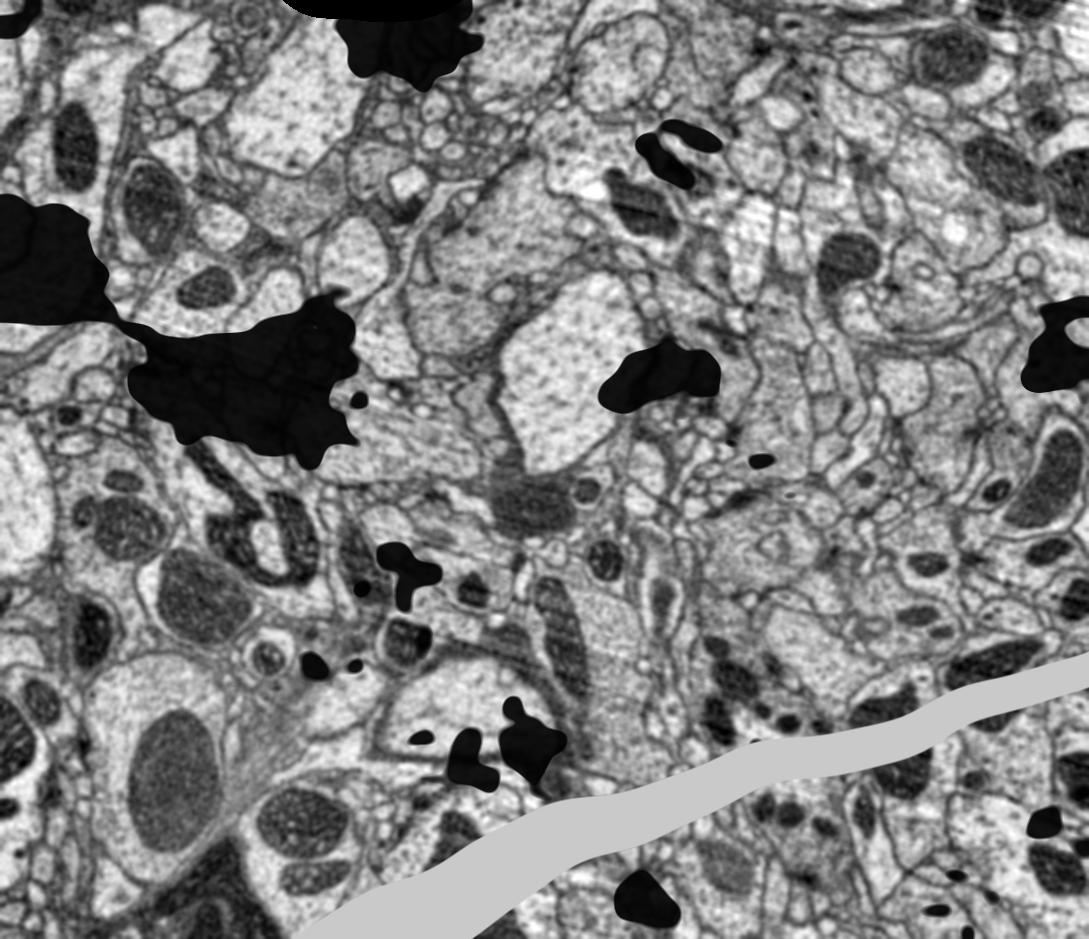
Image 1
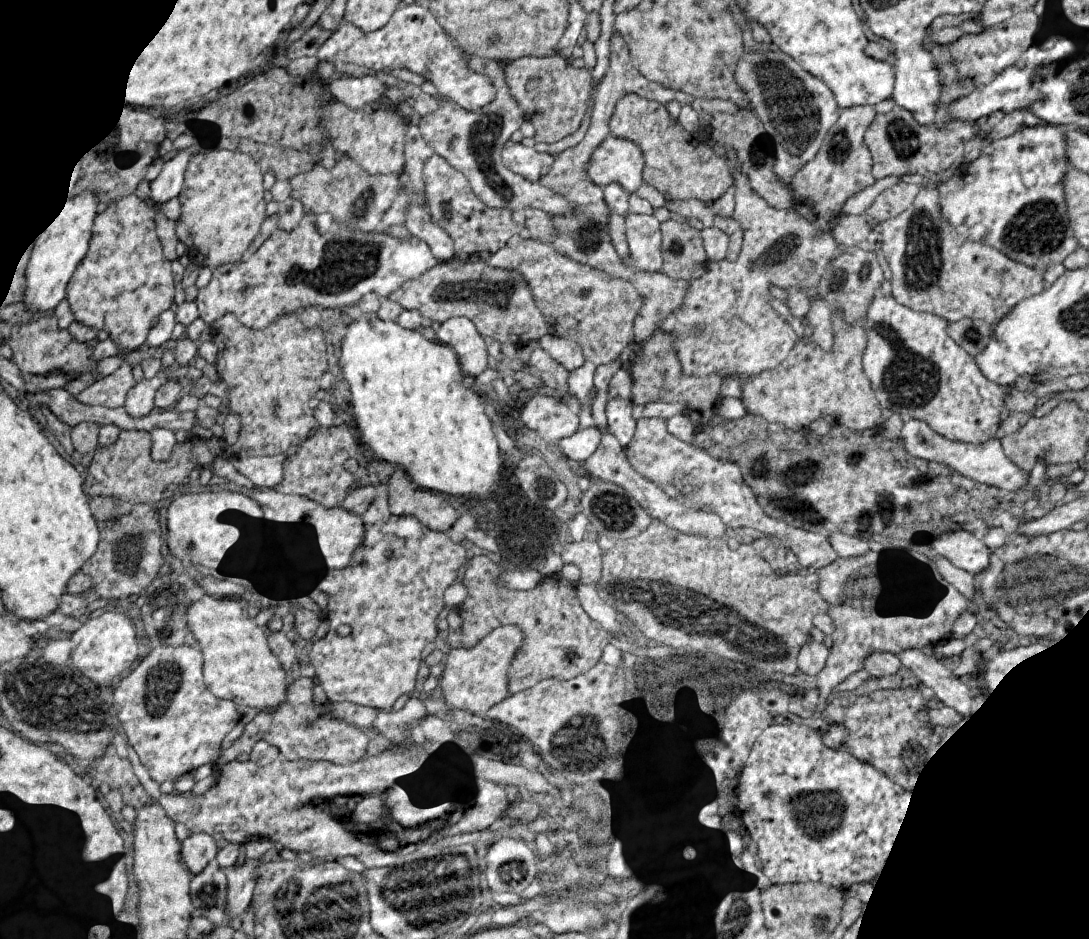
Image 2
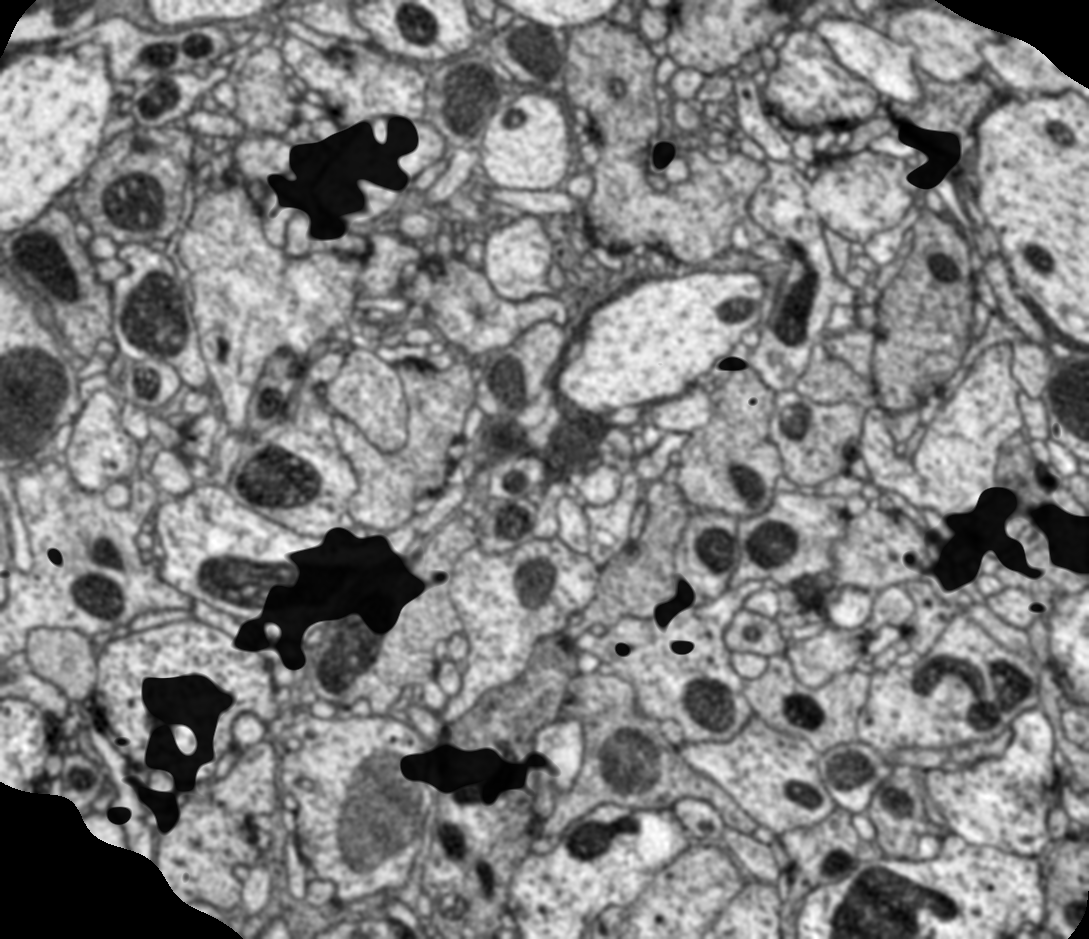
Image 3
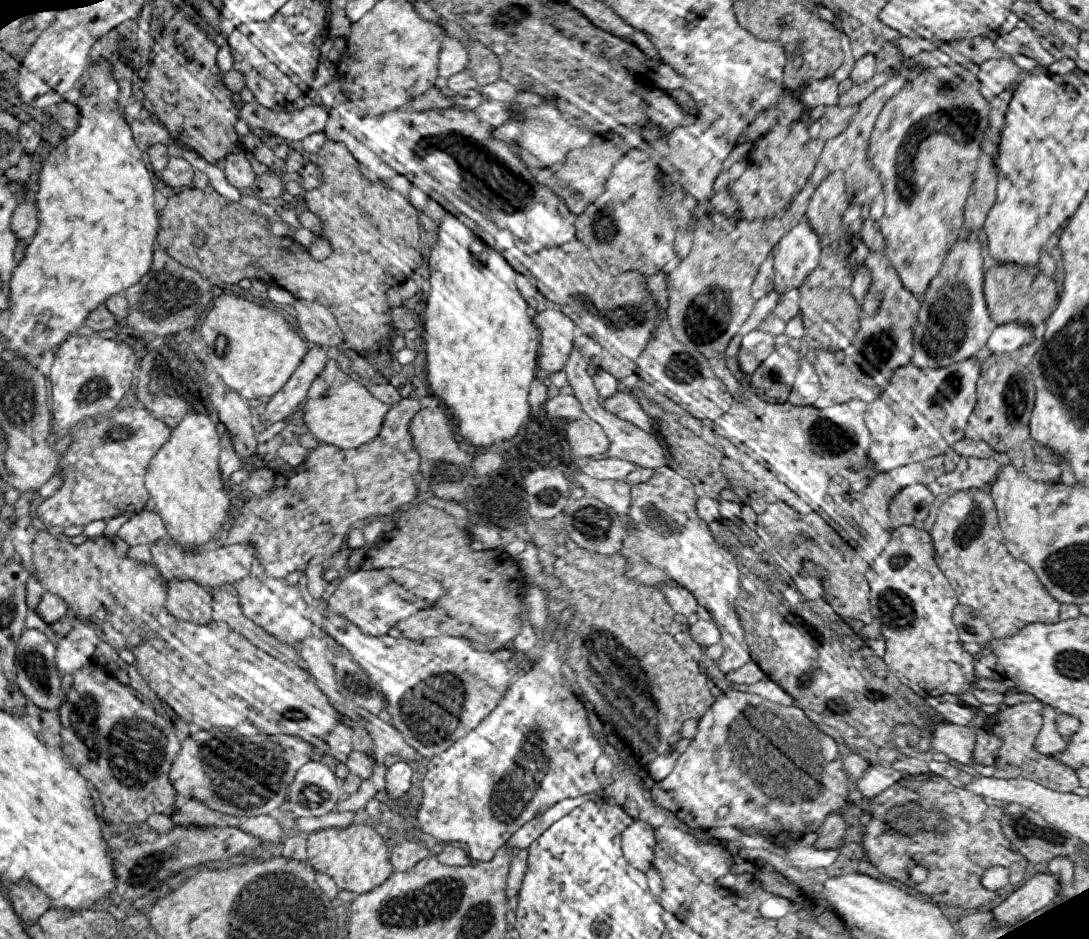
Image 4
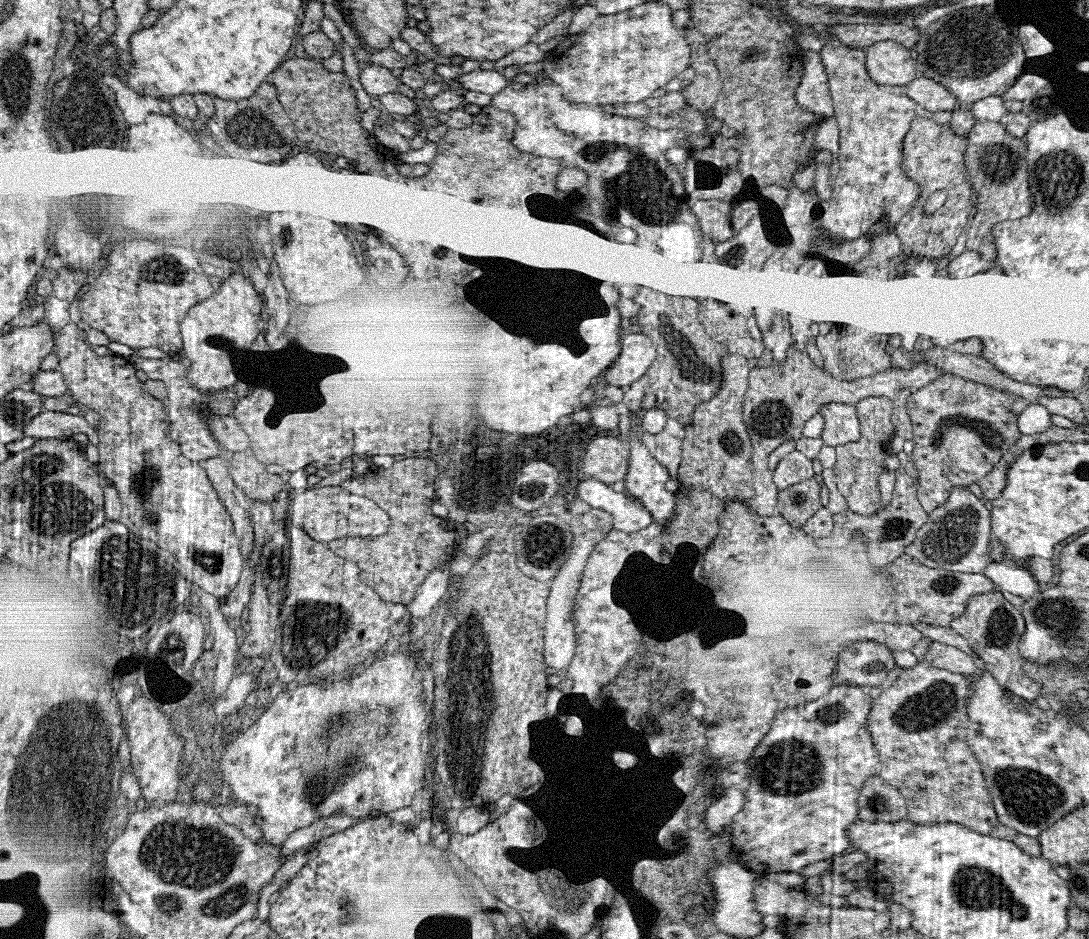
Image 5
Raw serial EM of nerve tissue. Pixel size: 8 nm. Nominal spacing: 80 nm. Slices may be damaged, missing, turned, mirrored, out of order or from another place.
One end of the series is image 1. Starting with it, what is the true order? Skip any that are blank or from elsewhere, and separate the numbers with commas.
1, 2, 5, 4, 3

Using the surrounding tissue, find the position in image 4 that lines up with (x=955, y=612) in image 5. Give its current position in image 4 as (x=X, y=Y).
(x=969, y=413)

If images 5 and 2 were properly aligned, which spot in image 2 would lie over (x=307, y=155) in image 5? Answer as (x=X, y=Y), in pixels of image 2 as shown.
(x=175, y=505)

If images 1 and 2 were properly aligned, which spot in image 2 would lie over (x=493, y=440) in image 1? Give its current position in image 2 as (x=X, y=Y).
(x=446, y=519)

